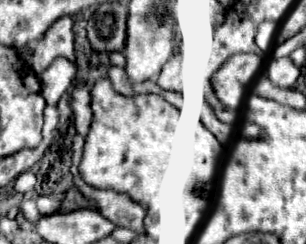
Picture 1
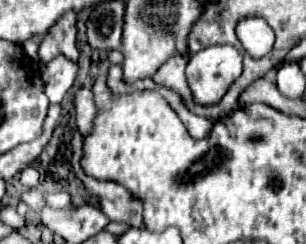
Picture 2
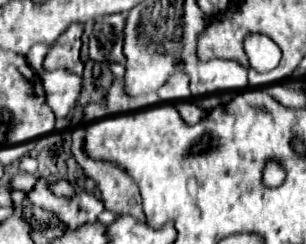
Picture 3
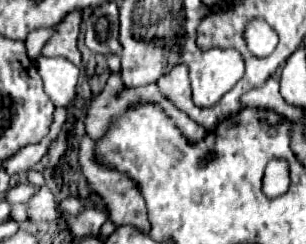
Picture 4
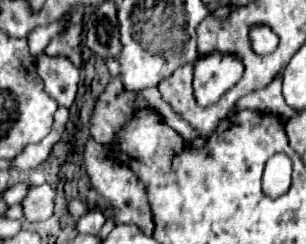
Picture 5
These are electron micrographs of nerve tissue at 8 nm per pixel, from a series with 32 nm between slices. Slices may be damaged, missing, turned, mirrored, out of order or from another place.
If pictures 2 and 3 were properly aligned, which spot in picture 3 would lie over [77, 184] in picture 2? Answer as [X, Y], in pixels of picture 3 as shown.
[73, 171]

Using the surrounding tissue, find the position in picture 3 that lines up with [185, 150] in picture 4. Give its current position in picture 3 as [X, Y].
[180, 133]

